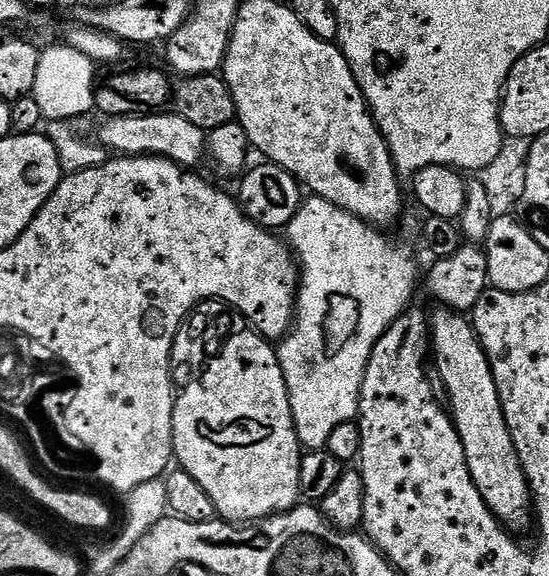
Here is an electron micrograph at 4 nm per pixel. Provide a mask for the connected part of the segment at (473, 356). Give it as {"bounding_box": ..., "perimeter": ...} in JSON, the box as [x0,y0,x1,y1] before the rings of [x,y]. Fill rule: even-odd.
{"bounding_box":[429,308,533,532],"perimeter":[[[439,308],[439,311],[429,318],[429,340],[433,345],[433,362],[435,358],[435,366],[439,369],[439,378],[443,381],[443,386],[447,389],[447,394],[451,397],[451,406],[449,412],[455,423],[455,431],[461,436],[461,444],[465,448],[465,460],[469,464],[469,476],[473,476],[473,484],[477,484],[477,492],[481,492],[481,496],[485,500],[487,507],[499,517],[500,522],[512,532],[520,532],[519,530],[532,529],[533,526],[533,499],[531,497],[531,483],[527,481],[527,474],[523,471],[523,462],[519,458],[519,450],[515,446],[515,441],[511,435],[511,429],[507,426],[507,418],[503,415],[503,402],[499,399],[500,383],[497,381],[495,374],[491,370],[492,359],[487,357],[486,350],[483,349],[483,343],[480,335],[475,335],[475,330],[466,322],[462,313],[456,312],[450,308]]]}

